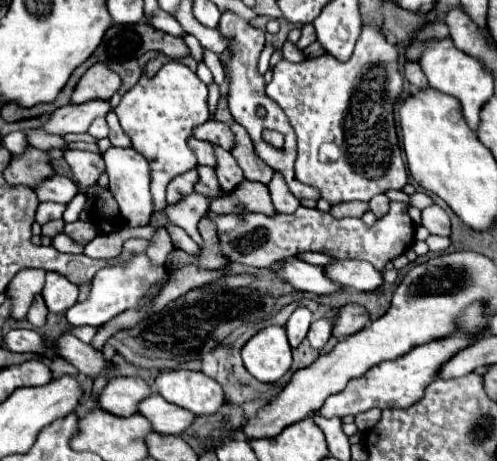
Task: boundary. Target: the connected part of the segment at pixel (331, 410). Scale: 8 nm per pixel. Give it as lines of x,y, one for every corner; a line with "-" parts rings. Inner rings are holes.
449,336
449,338
441,338
423,346
415,346
409,354
397,358
397,360
389,360
389,362
381,362
377,366
373,366
371,370
365,372
365,376
359,376
355,380
349,380
349,384
345,386
343,392
333,394
325,400
323,408
319,410
319,414
323,418
343,418
347,414
359,414
371,408
409,408
411,404
415,404
417,400
423,398
423,390
429,382
433,382
437,378
437,370
441,368
441,362
445,362
449,358
449,354
455,354
457,350
461,350
461,346
469,346
469,342
473,342
475,338
471,336

